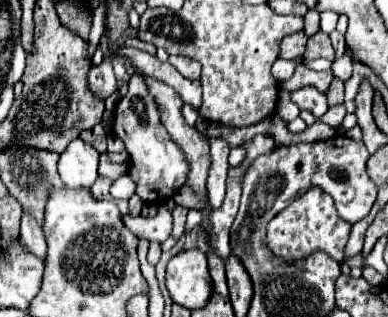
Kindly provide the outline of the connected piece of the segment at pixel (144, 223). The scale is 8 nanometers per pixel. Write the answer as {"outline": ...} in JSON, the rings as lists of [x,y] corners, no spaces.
{"outline":[[[161,205],[155,217],[131,217],[131,215],[123,215],[123,223],[141,237],[147,237],[149,241],[159,241],[163,243],[169,235],[171,235],[171,211],[169,207]]]}

